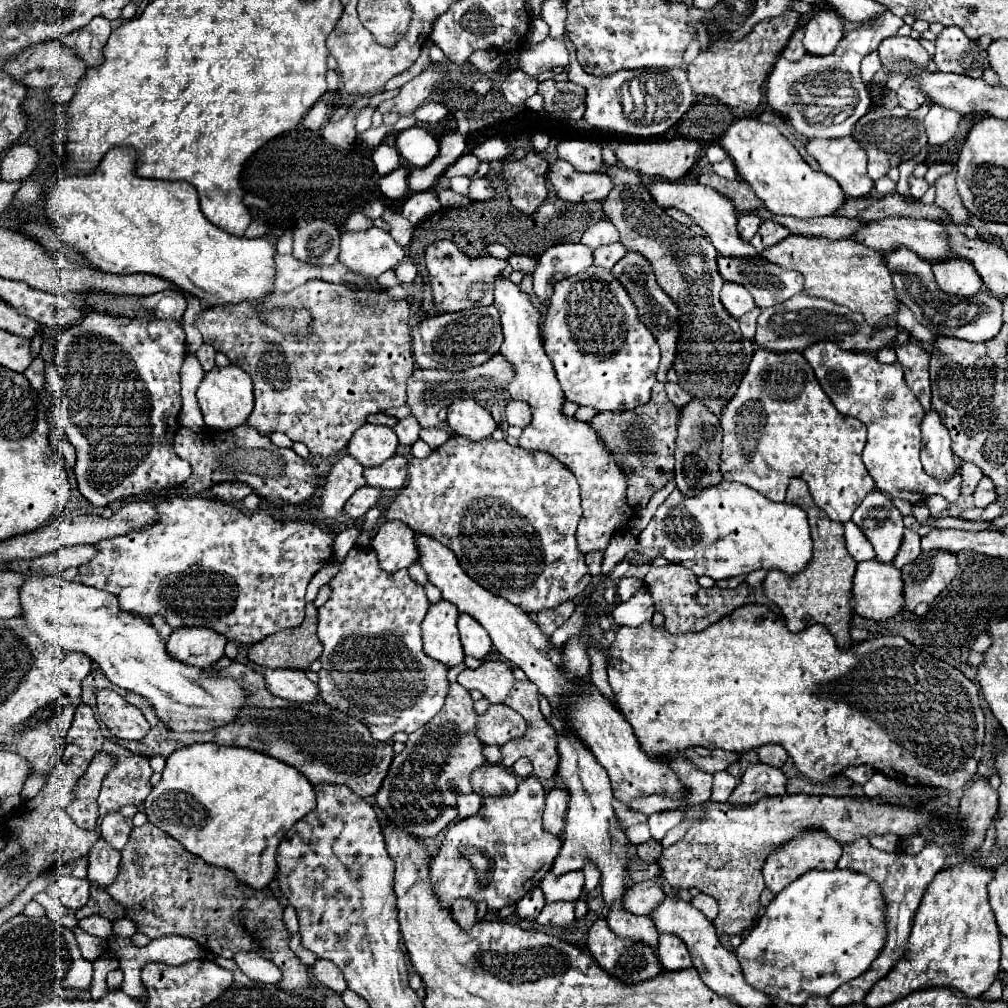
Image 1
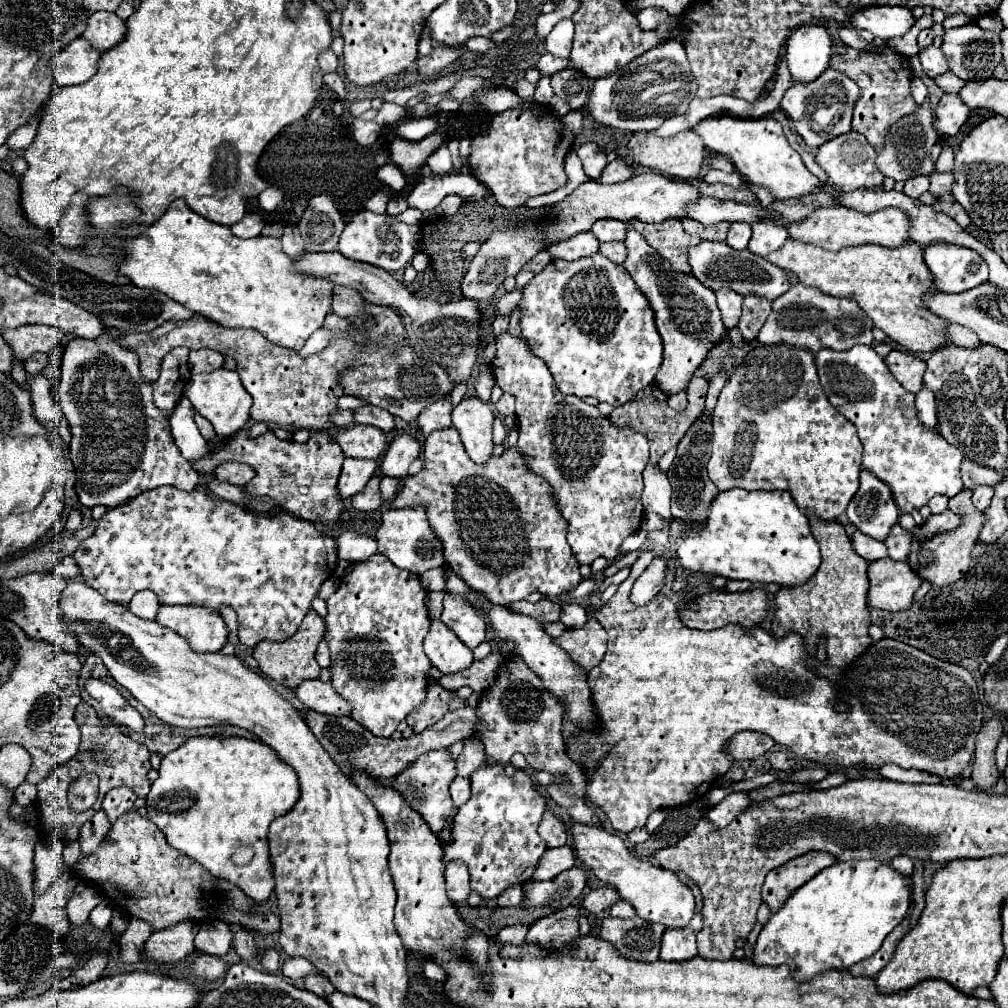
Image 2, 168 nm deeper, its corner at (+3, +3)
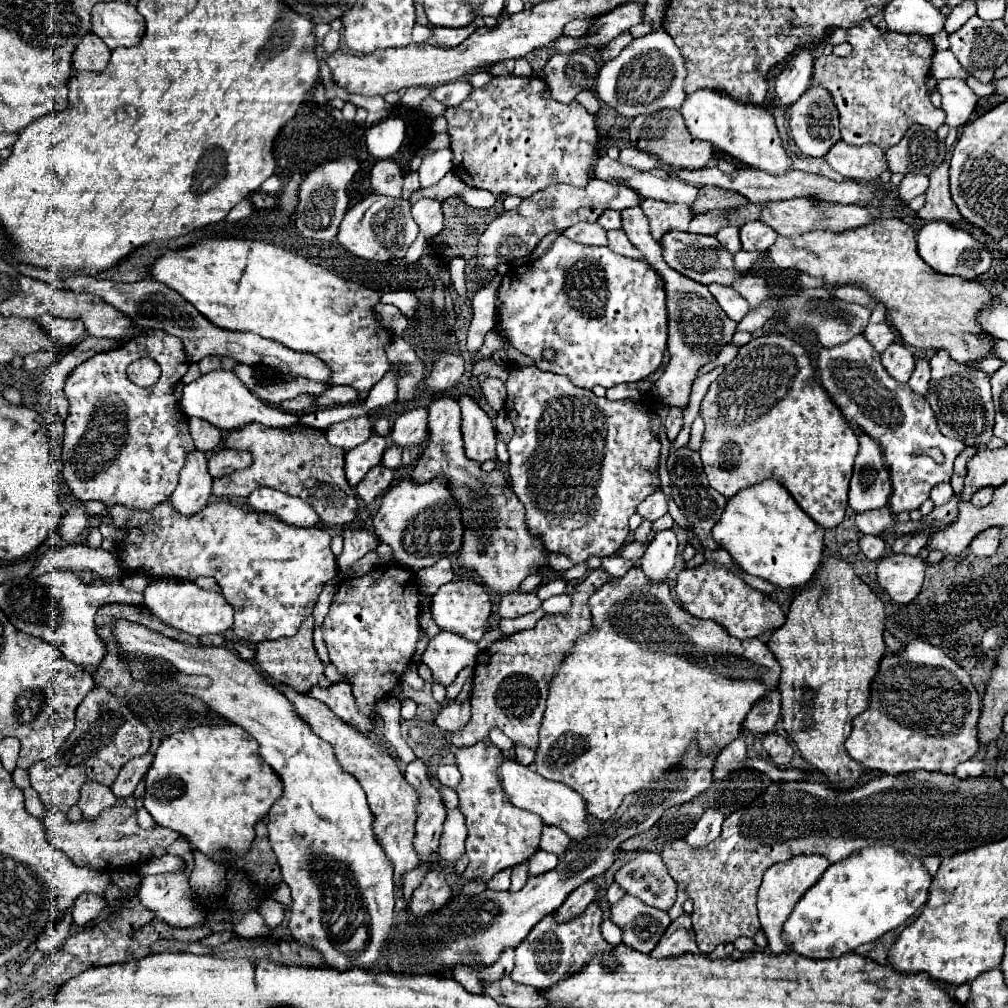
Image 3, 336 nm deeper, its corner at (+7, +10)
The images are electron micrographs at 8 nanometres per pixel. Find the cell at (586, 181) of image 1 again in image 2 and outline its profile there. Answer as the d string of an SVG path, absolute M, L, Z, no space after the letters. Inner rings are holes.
M616 159L616 161L612 161L612 163L608 163L608 165L604 167L604 173L596 179L596 183L608 185L608 183L624 181L624 179L628 179L628 177L632 177L632 171L626 167L626 163L624 163L624 161Z

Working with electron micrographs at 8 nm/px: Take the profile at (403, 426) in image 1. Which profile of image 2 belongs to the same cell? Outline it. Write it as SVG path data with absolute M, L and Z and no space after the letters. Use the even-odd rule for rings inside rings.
M374 405L354 409L354 417L356 417L356 423L374 425L374 427L386 431L386 433L394 431L394 427L396 427L396 419L388 411L380 409L380 407L374 407Z

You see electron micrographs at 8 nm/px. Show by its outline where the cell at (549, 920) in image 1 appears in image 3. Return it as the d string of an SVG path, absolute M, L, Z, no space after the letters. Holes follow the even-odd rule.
M592 902L592 906L588 906L582 916L578 916L566 924L558 924L554 920L554 916L542 918L540 924L536 924L530 930L530 934L526 936L526 940L516 948L516 966L510 974L510 978L514 982L544 990L548 986L554 986L554 982L560 982L560 980L580 972L582 966L586 966L596 956L604 962L604 966L608 970L616 968L618 960L612 954L614 946L602 938L600 924L602 924L602 908L598 902Z

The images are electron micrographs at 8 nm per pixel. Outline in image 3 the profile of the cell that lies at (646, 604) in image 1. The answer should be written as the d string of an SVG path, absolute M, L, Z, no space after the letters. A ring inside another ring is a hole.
M672 528L658 532L652 544L646 548L644 556L640 558L640 568L652 580L666 578L668 572L674 568L676 548L678 548L678 542L676 542L676 532Z

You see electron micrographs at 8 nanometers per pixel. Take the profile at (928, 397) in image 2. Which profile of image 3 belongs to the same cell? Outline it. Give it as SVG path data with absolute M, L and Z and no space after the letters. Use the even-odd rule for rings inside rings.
M918 356L918 358L916 358L914 372L912 372L910 380L908 380L908 386L910 386L916 394L924 396L924 394L928 392L928 380L930 380L930 366L928 366L928 360L922 358L922 356Z

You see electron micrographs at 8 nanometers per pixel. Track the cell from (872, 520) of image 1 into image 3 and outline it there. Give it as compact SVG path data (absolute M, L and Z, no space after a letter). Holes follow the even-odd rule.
M854 428L860 442L854 462L854 476L850 482L850 508L854 512L866 512L888 504L890 498L890 474L882 460L880 444L868 434Z

